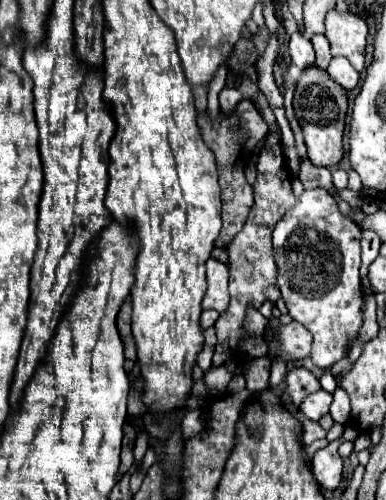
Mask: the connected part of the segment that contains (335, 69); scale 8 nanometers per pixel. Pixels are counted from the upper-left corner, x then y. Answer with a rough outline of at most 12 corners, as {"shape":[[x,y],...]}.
{"shape":[[342,56],[332,58],[328,74],[344,90],[352,90],[360,74]]}

